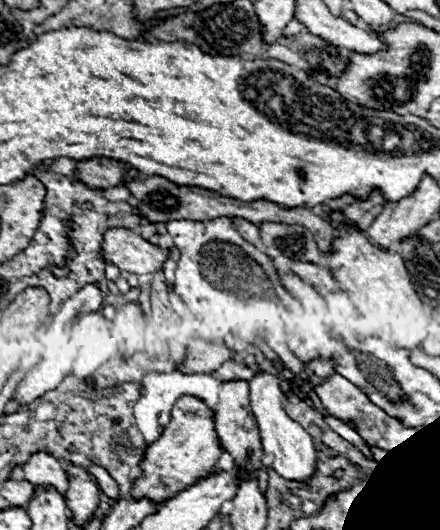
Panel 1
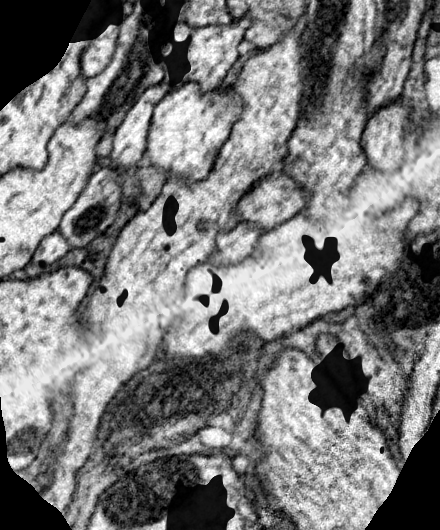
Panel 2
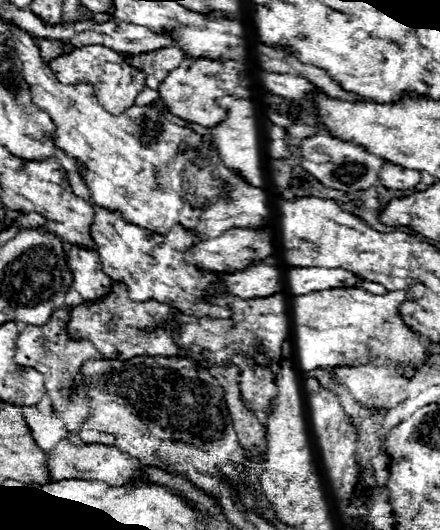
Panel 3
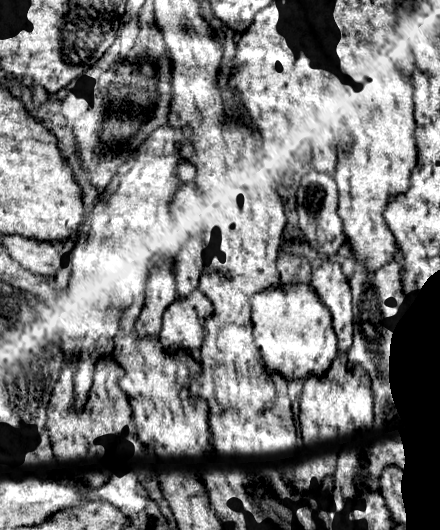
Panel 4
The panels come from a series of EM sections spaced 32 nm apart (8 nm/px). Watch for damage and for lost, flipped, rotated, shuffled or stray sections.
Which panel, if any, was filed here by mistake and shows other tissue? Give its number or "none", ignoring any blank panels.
1

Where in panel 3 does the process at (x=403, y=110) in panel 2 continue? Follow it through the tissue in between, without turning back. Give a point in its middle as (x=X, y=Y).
(x=91, y=281)

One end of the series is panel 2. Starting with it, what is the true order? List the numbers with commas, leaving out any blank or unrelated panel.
2, 4, 3

